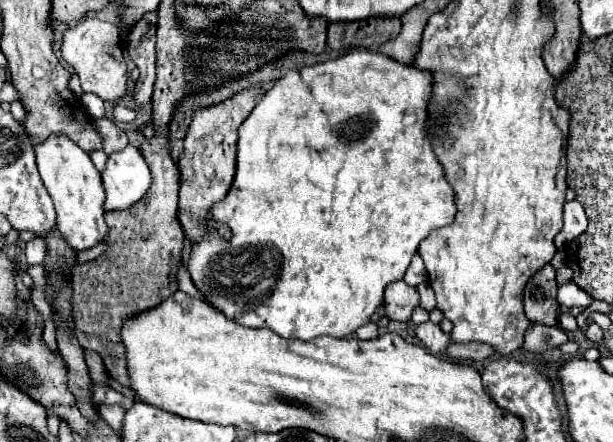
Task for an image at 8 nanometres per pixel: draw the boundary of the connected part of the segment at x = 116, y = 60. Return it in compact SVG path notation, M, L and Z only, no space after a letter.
M81 18L65 30L61 42L61 58L79 74L83 92L97 94L109 102L117 102L125 96L125 86L129 80L117 30L119 28L115 24L103 22L99 18Z

